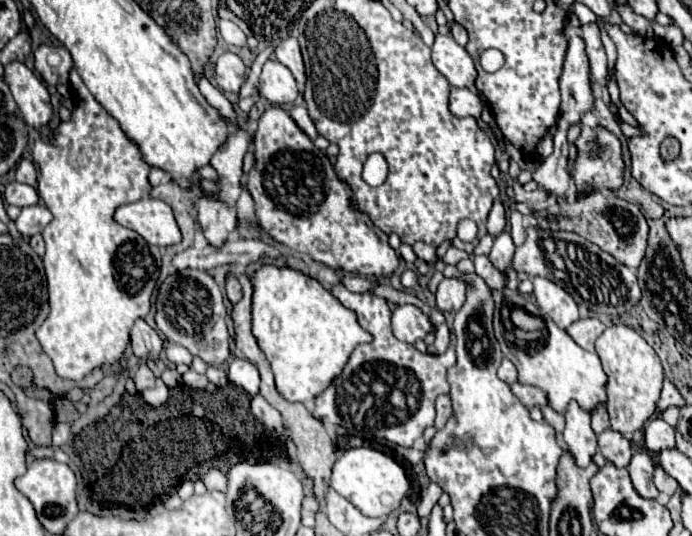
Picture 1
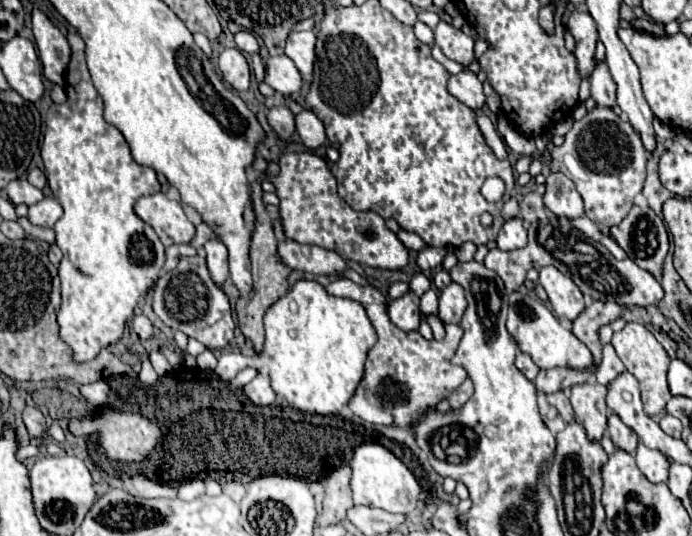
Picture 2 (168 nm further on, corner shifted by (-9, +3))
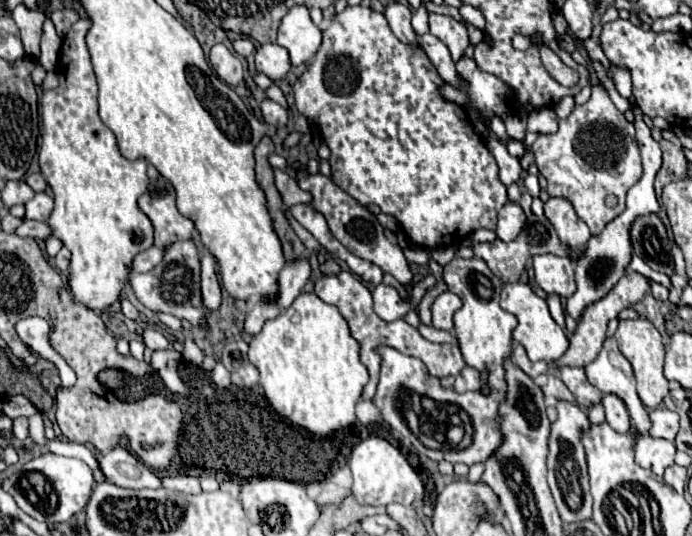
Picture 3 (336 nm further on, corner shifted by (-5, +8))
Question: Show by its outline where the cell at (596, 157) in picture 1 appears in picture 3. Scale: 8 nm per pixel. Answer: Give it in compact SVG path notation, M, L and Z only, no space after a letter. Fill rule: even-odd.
M594 85L592 97L584 105L576 107L566 119L558 119L556 133L540 135L532 145L532 153L540 173L548 181L548 195L568 199L592 235L602 233L602 229L622 213L626 191L642 177L634 125L614 107L602 85ZM606 195L618 197L614 209L604 205Z

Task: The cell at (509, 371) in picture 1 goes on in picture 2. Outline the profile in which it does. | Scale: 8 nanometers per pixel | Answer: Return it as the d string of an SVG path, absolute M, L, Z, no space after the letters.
M518 352L516 354L516 368L528 378L528 380L534 380L536 374L538 374L538 366L532 362L532 358L524 352Z

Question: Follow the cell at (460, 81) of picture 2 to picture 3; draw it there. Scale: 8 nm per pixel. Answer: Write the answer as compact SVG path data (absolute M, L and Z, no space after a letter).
M430 33L420 35L420 45L422 45L424 53L428 55L428 59L432 61L432 65L438 69L440 77L446 83L454 85L454 87L462 87L462 79L456 73L456 67L454 67L452 59L450 59L450 51L446 49L446 45L442 41L438 41L438 37L434 37Z

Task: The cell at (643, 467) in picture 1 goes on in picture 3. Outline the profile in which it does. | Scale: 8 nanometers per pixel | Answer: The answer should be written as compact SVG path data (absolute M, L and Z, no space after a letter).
M636 435L636 463L654 471L658 477L668 465L674 463L676 445L666 439L654 439L650 435Z

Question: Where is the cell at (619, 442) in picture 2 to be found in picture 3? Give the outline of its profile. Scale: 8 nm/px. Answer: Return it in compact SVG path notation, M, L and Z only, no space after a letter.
M606 393L602 395L602 405L606 409L606 423L618 431L618 433L628 433L630 429L630 415L626 413L626 405L618 395Z

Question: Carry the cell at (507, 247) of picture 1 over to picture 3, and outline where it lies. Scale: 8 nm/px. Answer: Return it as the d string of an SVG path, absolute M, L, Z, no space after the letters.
M508 201L500 211L498 211L498 227L496 227L496 235L502 241L514 241L524 225L526 217L524 211L518 203Z

